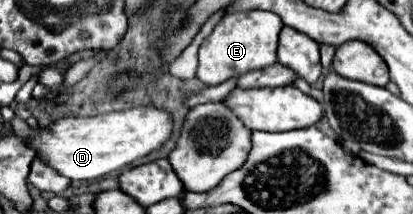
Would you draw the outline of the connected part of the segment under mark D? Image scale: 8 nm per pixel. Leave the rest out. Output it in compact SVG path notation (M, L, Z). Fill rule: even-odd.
M141 105L97 117L59 119L49 129L41 129L41 133L29 141L29 147L61 175L77 181L91 181L161 149L163 143L169 141L171 133L173 115L167 109Z

